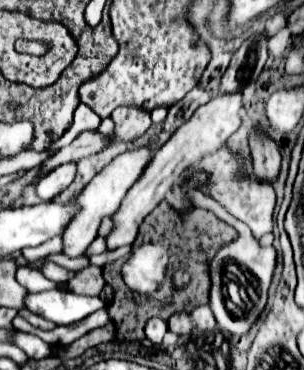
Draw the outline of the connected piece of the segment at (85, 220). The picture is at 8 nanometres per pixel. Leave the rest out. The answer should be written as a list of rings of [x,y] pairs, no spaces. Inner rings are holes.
[[[138,148],[138,150],[128,150],[128,152],[124,152],[124,154],[120,154],[120,156],[116,156],[102,172],[98,172],[92,180],[90,180],[90,184],[82,190],[82,194],[78,196],[78,212],[76,212],[76,216],[72,218],[72,222],[70,222],[70,226],[66,228],[66,232],[64,232],[64,254],[68,254],[68,256],[84,256],[84,252],[88,250],[88,246],[94,242],[94,238],[98,236],[98,228],[100,228],[100,222],[106,218],[106,216],[112,216],[118,208],[120,208],[120,204],[122,204],[122,200],[124,200],[124,196],[126,196],[126,192],[132,188],[132,184],[142,176],[142,172],[144,172],[144,168],[148,166],[148,162],[150,162],[150,158],[152,158],[152,152],[150,152],[150,148]]]

